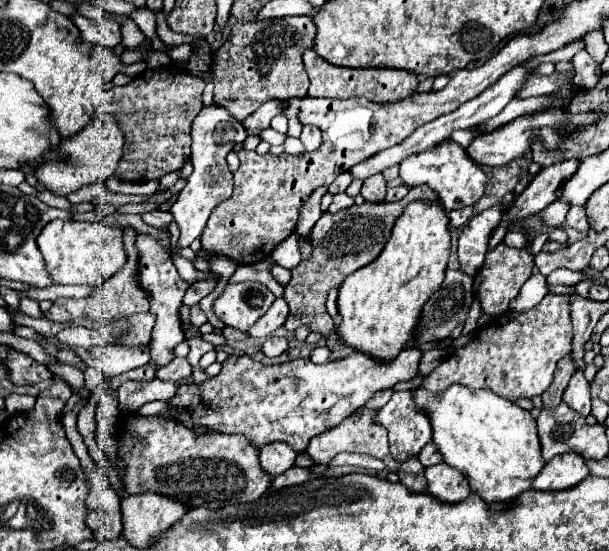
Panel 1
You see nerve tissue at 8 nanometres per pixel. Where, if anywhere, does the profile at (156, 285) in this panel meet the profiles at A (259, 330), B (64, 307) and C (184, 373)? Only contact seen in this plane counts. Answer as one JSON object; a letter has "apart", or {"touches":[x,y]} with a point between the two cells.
{"A":"apart","B":{"touches":[138,274]},"C":{"touches":[166,365]}}

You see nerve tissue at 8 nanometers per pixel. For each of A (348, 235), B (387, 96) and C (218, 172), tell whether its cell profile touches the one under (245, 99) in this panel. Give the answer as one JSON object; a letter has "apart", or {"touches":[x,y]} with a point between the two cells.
{"A":"apart","B":{"touches":[306,70]},"C":{"touches":[229,111]}}

